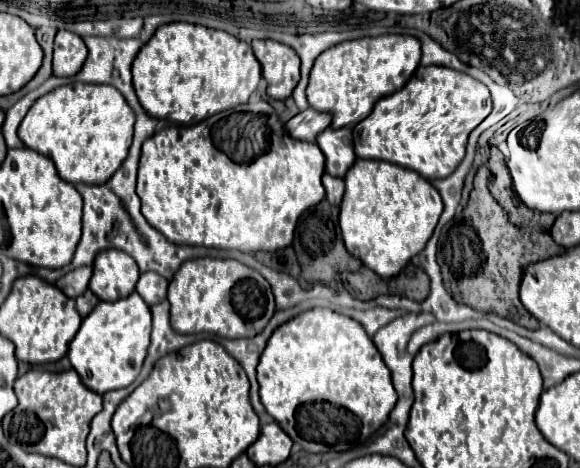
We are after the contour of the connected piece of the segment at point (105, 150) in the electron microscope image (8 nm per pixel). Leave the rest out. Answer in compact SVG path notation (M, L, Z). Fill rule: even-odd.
M70 83L40 97L24 117L18 135L24 145L54 161L58 175L68 183L102 185L128 155L134 131L134 111L120 91L110 85Z

